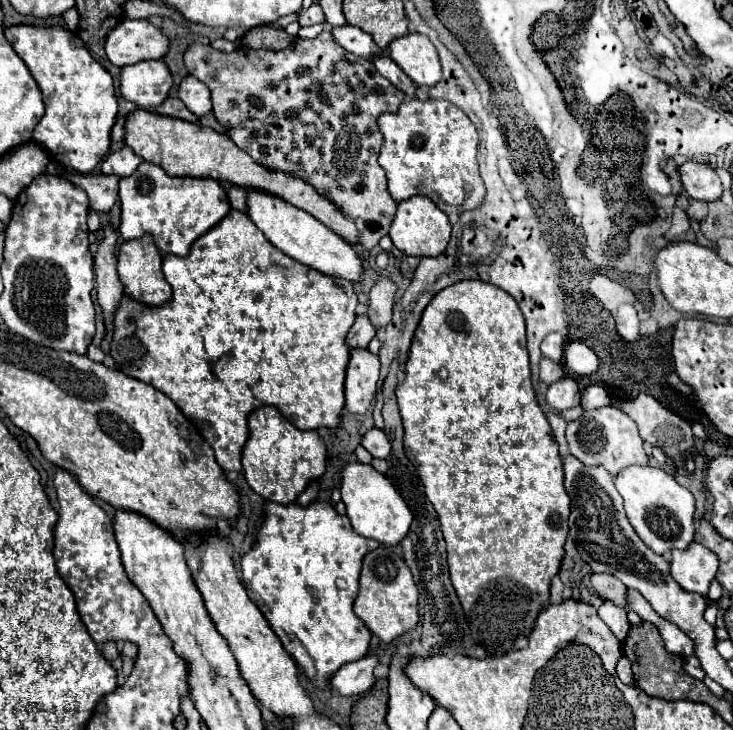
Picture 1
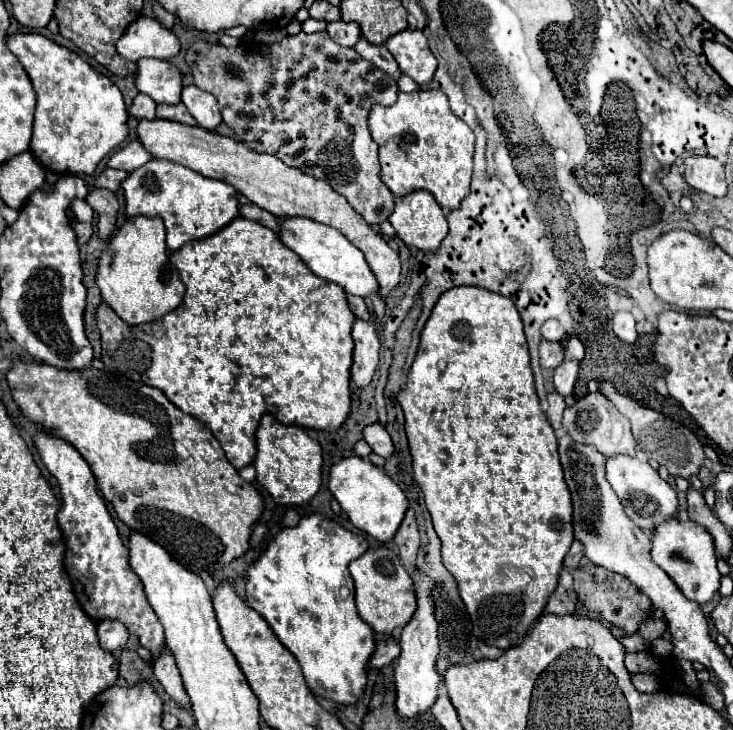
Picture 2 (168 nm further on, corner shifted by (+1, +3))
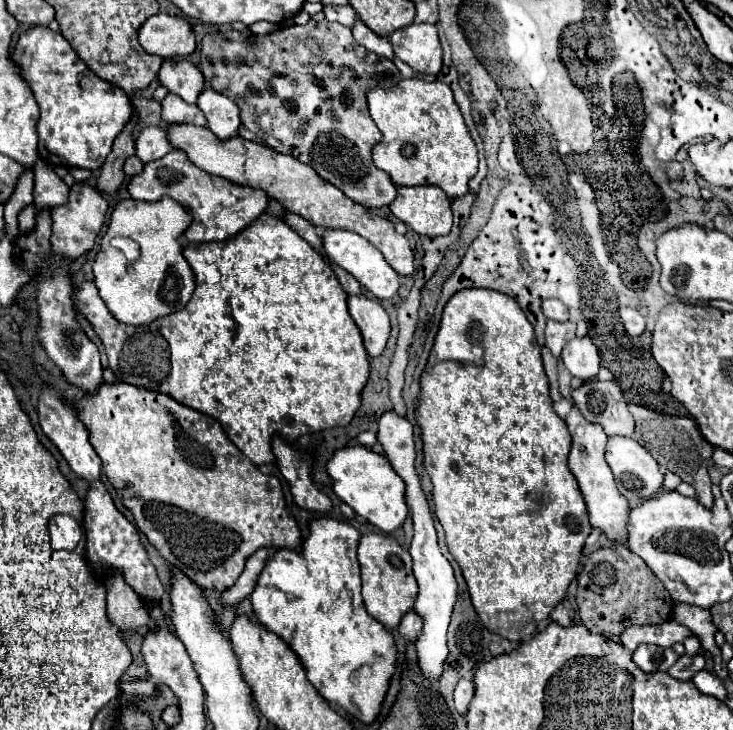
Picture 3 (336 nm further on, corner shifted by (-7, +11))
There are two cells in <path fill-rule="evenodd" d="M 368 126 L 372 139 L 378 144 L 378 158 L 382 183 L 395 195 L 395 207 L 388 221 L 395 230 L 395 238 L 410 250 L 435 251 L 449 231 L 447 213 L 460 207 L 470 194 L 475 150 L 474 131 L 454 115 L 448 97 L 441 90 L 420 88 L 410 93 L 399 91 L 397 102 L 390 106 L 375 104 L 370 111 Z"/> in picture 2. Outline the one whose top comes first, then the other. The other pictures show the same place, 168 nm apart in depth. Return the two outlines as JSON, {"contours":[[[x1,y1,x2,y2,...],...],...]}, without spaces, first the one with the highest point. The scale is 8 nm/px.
{"contours":[[[420,88,406,94,399,91,394,104,373,106,368,126,372,139,379,146,382,183,392,195,402,197,415,190,426,190,448,213,460,207,470,194,475,134,454,115,448,97,441,90]],[[415,190,402,197,395,197,395,207,388,217,395,230,395,238,402,241,410,250,435,251,440,248,442,241,449,231,447,212,445,212,430,192]]]}

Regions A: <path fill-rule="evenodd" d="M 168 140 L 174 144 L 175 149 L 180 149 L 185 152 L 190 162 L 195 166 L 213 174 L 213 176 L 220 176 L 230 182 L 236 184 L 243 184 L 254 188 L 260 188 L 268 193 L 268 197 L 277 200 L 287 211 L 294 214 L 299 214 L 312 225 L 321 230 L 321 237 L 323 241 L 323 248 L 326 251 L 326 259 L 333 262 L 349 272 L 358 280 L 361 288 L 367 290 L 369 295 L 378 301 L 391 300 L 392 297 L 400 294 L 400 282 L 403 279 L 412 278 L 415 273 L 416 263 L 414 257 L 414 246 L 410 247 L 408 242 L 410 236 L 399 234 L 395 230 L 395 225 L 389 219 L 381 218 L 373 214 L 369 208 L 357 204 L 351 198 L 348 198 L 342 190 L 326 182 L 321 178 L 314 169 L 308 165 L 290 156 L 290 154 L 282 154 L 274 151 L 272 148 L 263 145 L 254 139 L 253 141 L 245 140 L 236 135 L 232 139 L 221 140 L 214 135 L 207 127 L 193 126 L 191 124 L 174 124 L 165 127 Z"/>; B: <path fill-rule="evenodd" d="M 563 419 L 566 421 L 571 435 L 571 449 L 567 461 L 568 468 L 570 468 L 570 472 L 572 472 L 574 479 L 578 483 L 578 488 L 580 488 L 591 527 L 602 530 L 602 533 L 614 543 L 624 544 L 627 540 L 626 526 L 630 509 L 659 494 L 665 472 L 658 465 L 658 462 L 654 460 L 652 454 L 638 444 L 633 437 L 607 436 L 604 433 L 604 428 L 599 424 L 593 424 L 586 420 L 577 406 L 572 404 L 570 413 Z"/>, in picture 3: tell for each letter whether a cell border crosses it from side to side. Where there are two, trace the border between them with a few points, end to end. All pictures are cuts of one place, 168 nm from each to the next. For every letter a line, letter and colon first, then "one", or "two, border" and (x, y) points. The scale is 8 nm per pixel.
A: two, border (321, 230), (336, 228), (358, 233), (377, 249), (402, 279)
B: two, border (609, 436), (605, 443), (603, 456), (612, 474), (615, 486), (630, 508)

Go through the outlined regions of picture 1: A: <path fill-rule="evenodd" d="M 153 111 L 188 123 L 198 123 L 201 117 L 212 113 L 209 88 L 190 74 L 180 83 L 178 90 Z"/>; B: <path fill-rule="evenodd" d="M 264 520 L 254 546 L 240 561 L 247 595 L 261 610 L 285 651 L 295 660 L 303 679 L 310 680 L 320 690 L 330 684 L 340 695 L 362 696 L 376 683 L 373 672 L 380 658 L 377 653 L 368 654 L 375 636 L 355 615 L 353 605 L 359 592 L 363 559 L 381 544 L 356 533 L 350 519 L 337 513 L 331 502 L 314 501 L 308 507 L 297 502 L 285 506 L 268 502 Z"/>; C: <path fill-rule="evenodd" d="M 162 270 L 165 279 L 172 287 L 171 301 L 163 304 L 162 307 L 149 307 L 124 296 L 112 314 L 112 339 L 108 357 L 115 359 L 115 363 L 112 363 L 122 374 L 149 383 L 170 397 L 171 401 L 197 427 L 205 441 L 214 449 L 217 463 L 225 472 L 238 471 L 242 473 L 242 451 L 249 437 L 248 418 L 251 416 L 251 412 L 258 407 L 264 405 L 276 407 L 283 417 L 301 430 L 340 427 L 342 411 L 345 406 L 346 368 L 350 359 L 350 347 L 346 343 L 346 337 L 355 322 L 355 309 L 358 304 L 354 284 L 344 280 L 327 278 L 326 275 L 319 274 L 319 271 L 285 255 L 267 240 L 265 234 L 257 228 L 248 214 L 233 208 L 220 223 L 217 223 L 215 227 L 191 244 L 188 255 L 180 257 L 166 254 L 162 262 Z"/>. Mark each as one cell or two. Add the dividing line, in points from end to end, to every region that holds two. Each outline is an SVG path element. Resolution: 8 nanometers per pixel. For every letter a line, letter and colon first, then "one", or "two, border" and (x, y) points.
A: two, border (173, 94), (186, 106), (198, 119)
B: two, border (367, 654), (347, 662), (329, 680), (330, 683)
C: one

